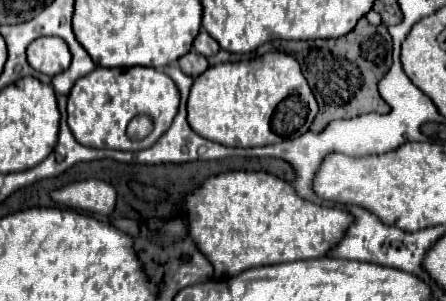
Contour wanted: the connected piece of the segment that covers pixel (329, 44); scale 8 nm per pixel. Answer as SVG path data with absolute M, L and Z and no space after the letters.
M362 17L356 29L340 39L276 41L276 49L296 57L318 99L320 113L312 123L312 131L322 131L336 119L352 119L364 113L390 113L390 105L378 93L378 81L392 65L392 37L384 25L374 27Z

